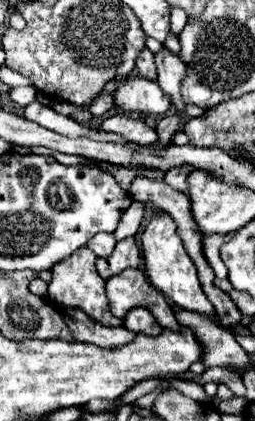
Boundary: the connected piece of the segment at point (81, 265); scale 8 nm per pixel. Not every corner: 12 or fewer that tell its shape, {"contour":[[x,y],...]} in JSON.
{"contour":[[81,247],[51,273],[49,301],[121,327],[97,257]]}

